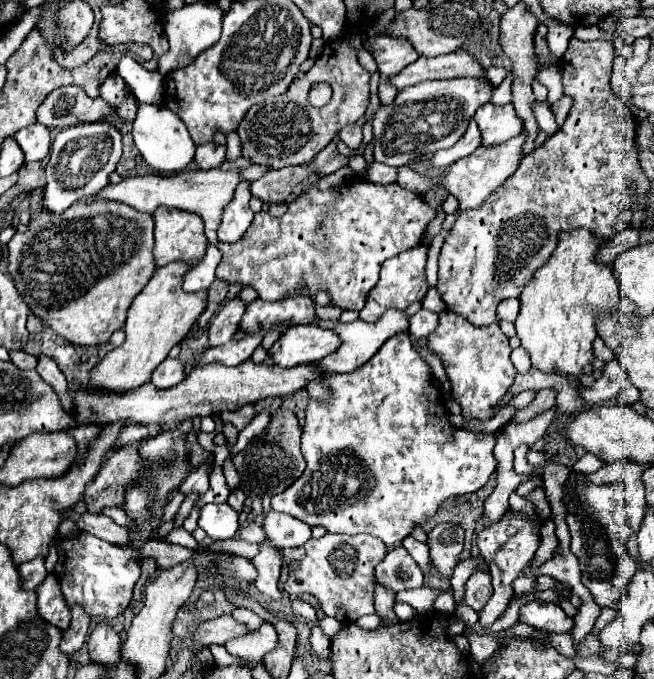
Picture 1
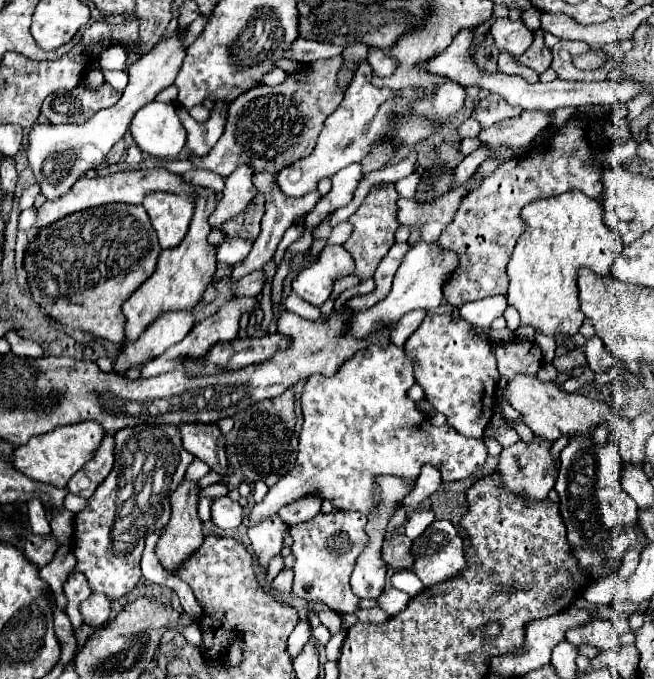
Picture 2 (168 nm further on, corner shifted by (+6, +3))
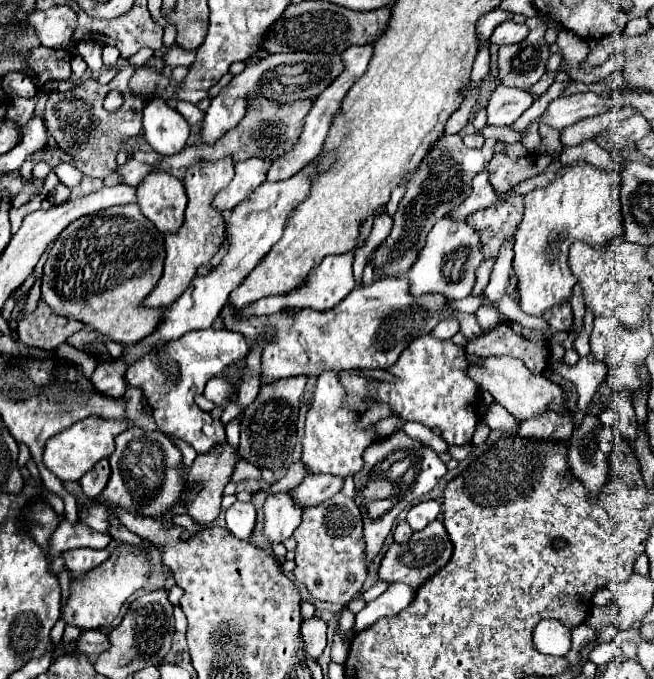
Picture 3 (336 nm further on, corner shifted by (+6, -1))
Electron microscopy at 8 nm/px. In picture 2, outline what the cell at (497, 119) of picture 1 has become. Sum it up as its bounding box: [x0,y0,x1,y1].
[472,93,522,129]

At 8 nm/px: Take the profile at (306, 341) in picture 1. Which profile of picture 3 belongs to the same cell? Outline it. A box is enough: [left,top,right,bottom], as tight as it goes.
[126,327,250,455]

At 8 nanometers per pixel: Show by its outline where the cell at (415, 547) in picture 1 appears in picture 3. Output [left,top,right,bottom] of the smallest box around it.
[406,501,442,531]

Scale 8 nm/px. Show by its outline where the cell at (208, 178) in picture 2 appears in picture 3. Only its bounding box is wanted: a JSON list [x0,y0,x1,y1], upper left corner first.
[138,171,184,233]

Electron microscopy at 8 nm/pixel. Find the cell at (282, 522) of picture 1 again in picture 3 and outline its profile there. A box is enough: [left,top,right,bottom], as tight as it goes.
[294,475,344,509]

